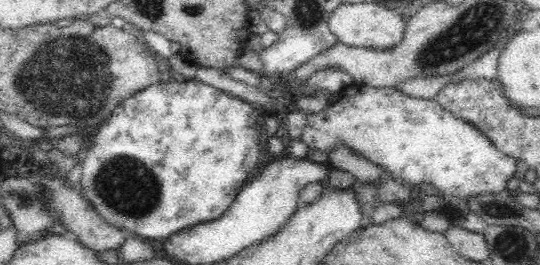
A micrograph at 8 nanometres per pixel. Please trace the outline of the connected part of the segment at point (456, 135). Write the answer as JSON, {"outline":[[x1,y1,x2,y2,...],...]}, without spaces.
{"outline":[[353,84,352,86,346,87,338,94,338,98,331,102,323,112,307,115,307,126,305,126,303,132,301,132,300,141,307,146,308,150,320,150,321,152,326,152,328,155,330,152,336,150,339,144,342,144,352,153,379,166,383,172,389,173,395,181,399,181,399,183,403,183,403,185,416,188,420,187,423,183,430,184,437,189,437,196,443,197,445,200,448,200,448,202,451,202,451,198,468,199,469,197,483,193,499,194,501,192,506,192,507,180,515,176,515,159,512,156,503,154,498,148,495,148,491,140,481,131,477,130,475,126,471,125,471,123,453,116,453,114,441,107,437,101,409,96,397,88,375,88,365,84]]}

